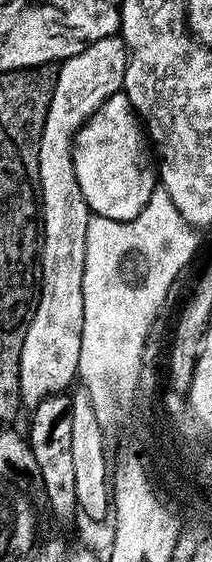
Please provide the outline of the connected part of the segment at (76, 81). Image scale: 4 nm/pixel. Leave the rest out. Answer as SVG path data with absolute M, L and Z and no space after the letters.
M120 36L104 38L65 59L56 67L57 83L51 96L51 108L47 108L47 120L43 124L43 136L39 140L39 164L37 184L39 187L39 222L45 225L45 232L39 238L39 293L31 310L25 328L25 339L19 356L19 388L21 401L32 408L42 398L68 391L77 378L79 348L83 332L83 264L85 258L85 237L91 217L89 205L79 192L73 167L73 137L77 129L85 124L105 101L113 94L122 93L125 73L129 63L129 50Z

